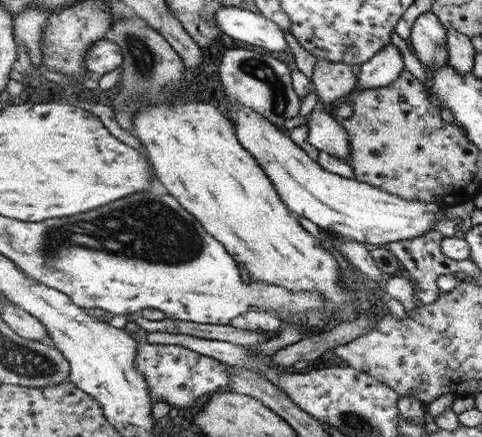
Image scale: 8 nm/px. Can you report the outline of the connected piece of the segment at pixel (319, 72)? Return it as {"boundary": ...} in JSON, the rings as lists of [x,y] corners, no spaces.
{"boundary":[[[319,58],[315,64],[311,81],[321,104],[347,96],[356,87],[357,75],[344,62],[323,61]]]}

